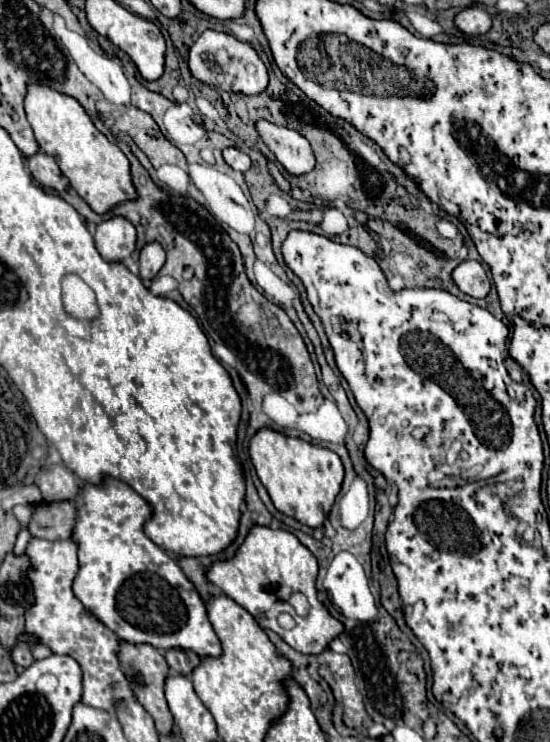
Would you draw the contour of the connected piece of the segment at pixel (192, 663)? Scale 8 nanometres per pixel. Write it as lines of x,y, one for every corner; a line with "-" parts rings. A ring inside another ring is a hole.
166,651
164,653
168,665
170,665
170,673
172,675
184,675
190,677
192,671
200,665
200,657
196,657
196,653
188,653
188,651

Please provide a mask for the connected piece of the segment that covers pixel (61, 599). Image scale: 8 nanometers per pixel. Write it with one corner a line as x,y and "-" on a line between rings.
30,539
30,545
26,549
30,569
26,571
26,579
30,581
34,591
34,605
26,611
26,631
38,637
40,643
48,645
54,653
70,655
78,661
84,673
84,705
102,709
106,713
116,713
116,703
134,697
134,691
120,669
118,637
108,627
100,625
100,621
96,621
92,615
88,615
80,601
76,601
76,597
72,595
72,581
78,573
76,551
78,543
74,539

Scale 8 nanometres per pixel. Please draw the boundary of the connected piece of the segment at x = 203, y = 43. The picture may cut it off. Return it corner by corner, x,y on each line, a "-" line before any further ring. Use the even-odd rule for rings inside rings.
204,31
190,47
190,73
208,85
222,87
224,91
238,91
244,95
258,95
268,87
268,71
250,43
242,43
232,35
220,31

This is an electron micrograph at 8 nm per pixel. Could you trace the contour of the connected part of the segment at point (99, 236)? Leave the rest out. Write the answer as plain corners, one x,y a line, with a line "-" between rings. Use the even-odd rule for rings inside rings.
114,217
96,227
94,241
108,263
122,263
136,251
136,229
130,221

